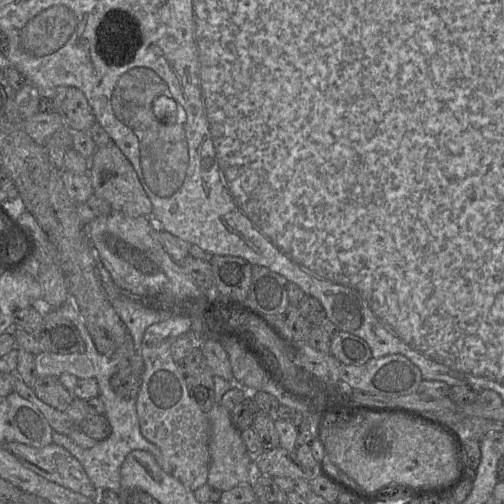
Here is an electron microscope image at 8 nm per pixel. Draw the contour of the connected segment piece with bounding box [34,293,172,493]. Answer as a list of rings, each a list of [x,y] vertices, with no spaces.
[[[69,293],[69,299],[59,308],[53,308],[48,303],[42,300],[37,301],[38,306],[34,307],[38,311],[42,312],[42,317],[51,311],[55,310],[57,313],[61,314],[64,318],[70,320],[78,329],[84,343],[86,346],[86,354],[91,360],[94,368],[94,378],[96,379],[99,387],[99,397],[104,403],[105,414],[108,422],[111,425],[111,434],[110,436],[98,442],[95,446],[90,449],[84,450],[83,460],[79,461],[89,479],[91,480],[94,487],[98,490],[98,493],[101,493],[105,489],[112,490],[116,493],[119,493],[120,488],[120,469],[121,465],[124,462],[126,456],[133,450],[144,450],[153,455],[158,465],[163,471],[172,475],[172,466],[168,460],[162,455],[160,449],[149,442],[140,431],[139,419],[137,416],[136,410],[136,398],[121,398],[115,394],[113,391],[110,380],[113,374],[118,371],[118,366],[115,364],[115,361],[109,357],[100,353],[83,322],[83,317],[81,316],[80,310],[77,304],[73,301],[73,297]]]

